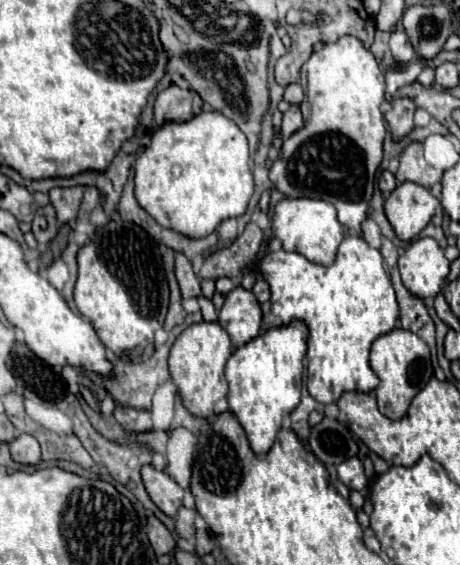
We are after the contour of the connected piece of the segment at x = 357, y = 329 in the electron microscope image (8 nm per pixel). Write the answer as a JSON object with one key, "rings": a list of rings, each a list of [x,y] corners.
{"rings":[[[350,234],[342,240],[338,246],[338,256],[332,266],[320,266],[314,262],[308,262],[298,252],[286,252],[286,250],[272,250],[264,256],[260,264],[260,274],[264,280],[268,280],[272,288],[272,296],[268,302],[262,304],[264,312],[264,324],[262,332],[274,326],[284,326],[290,320],[304,320],[310,328],[308,336],[308,392],[314,400],[322,404],[332,404],[340,398],[342,392],[358,390],[358,392],[372,392],[380,378],[370,366],[370,346],[380,336],[390,332],[394,326],[398,326],[398,304],[394,296],[394,288],[390,282],[390,276],[384,270],[382,256],[378,250],[370,248],[360,236]]]}

